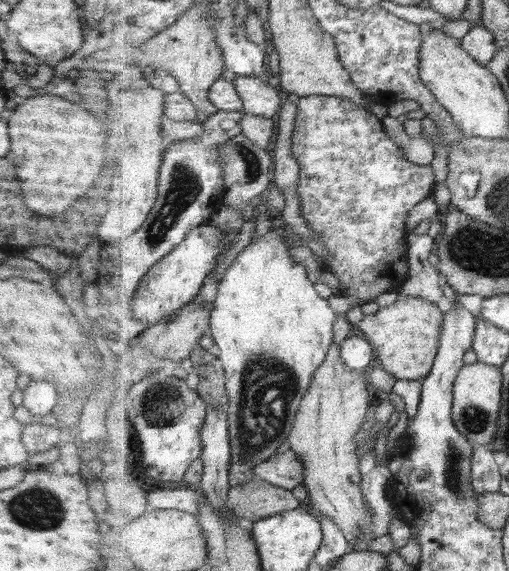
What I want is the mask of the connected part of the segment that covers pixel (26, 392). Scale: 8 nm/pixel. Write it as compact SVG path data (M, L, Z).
M29 381L22 389L23 405L32 416L41 417L51 413L57 399L55 387L47 381Z

